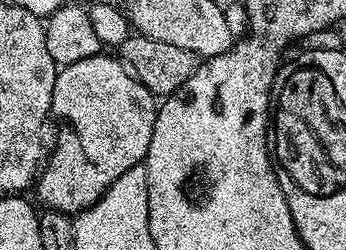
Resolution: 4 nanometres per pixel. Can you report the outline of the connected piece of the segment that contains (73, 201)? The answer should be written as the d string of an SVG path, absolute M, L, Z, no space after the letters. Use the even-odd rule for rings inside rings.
M99 54L67 64L56 78L50 111L53 119L58 119L58 141L51 152L49 149L36 177L38 196L46 203L47 209L67 214L83 212L102 199L106 188L112 186L112 182L116 182L116 178L120 178L124 170L132 170L132 166L145 161L146 151L152 142L152 130L156 126L159 105L154 95L131 74L121 60L113 55L106 55Z

